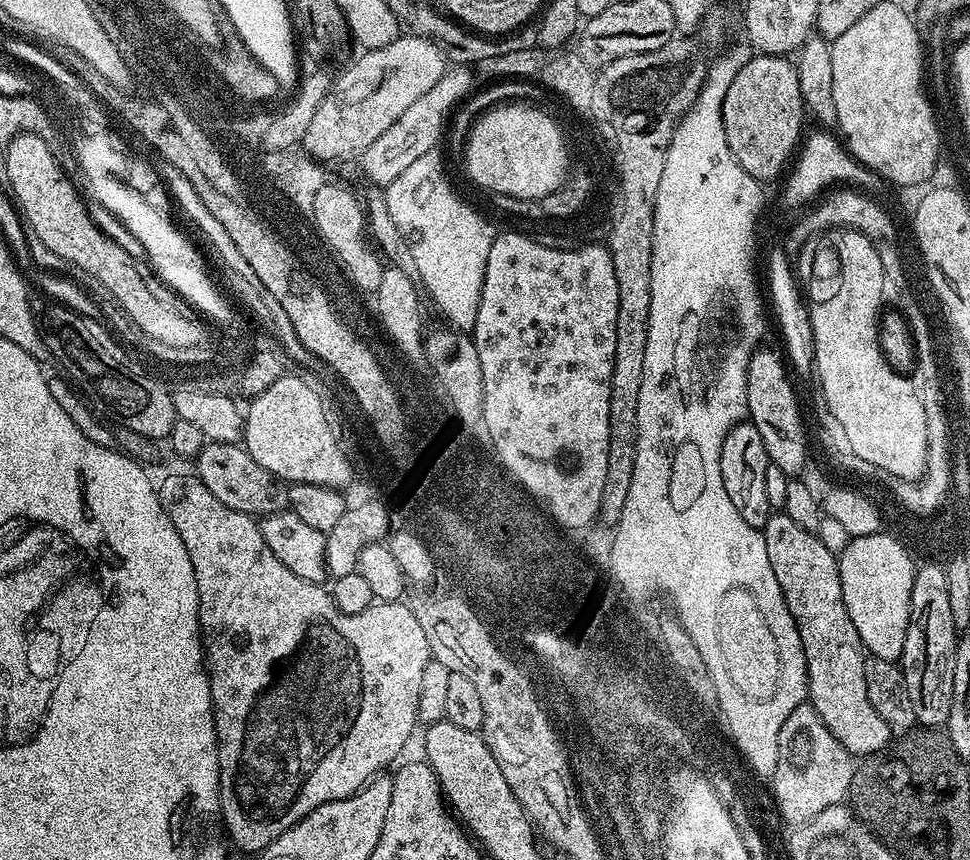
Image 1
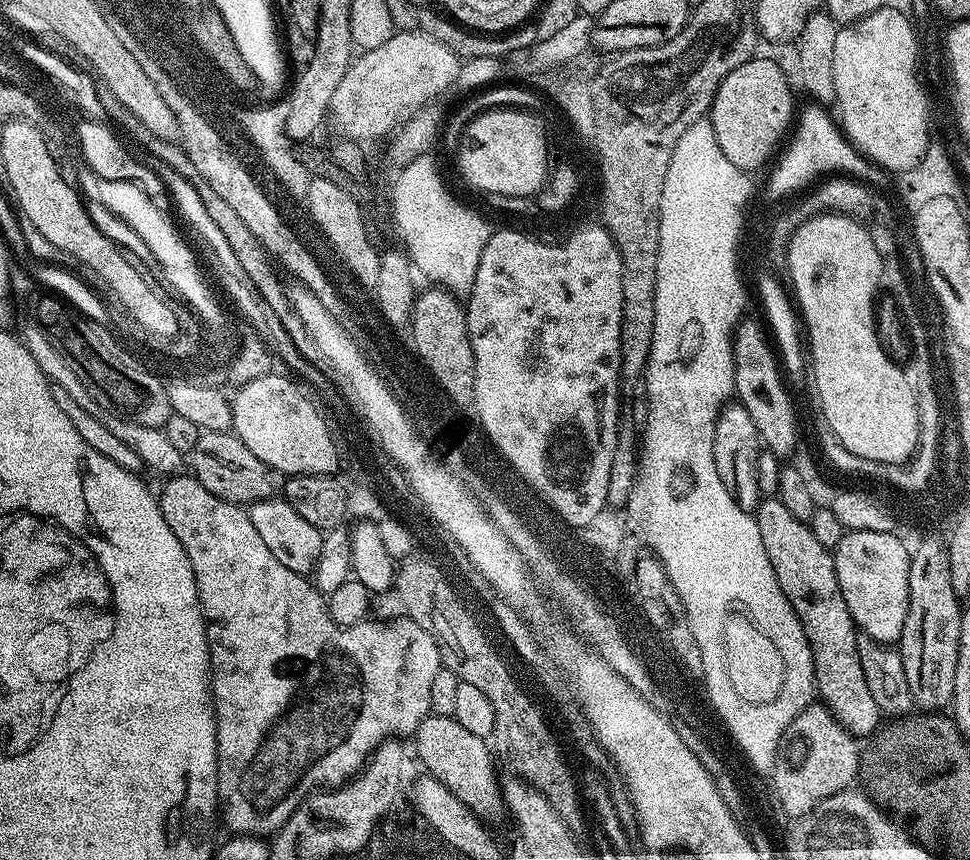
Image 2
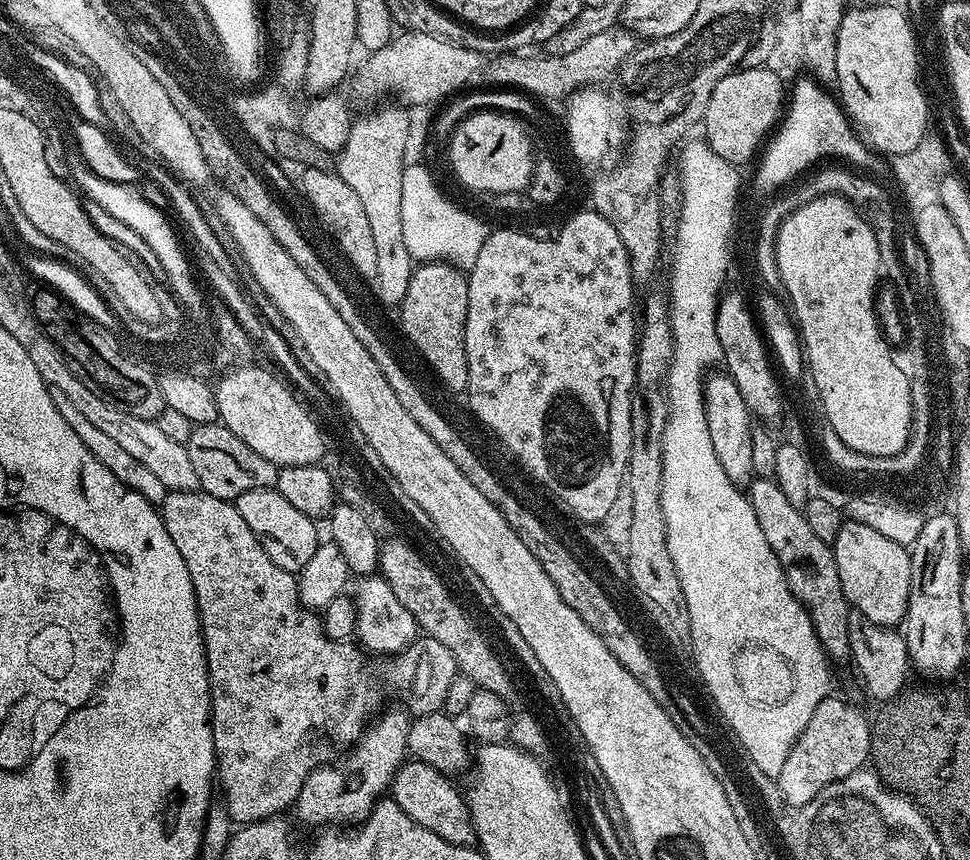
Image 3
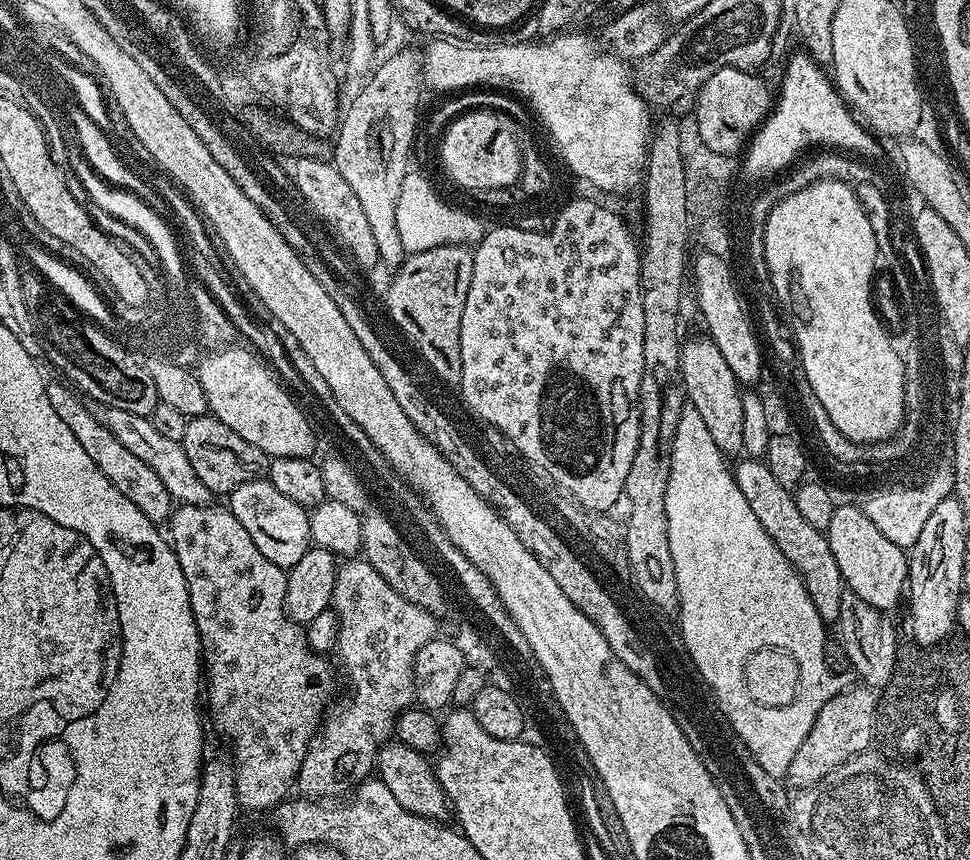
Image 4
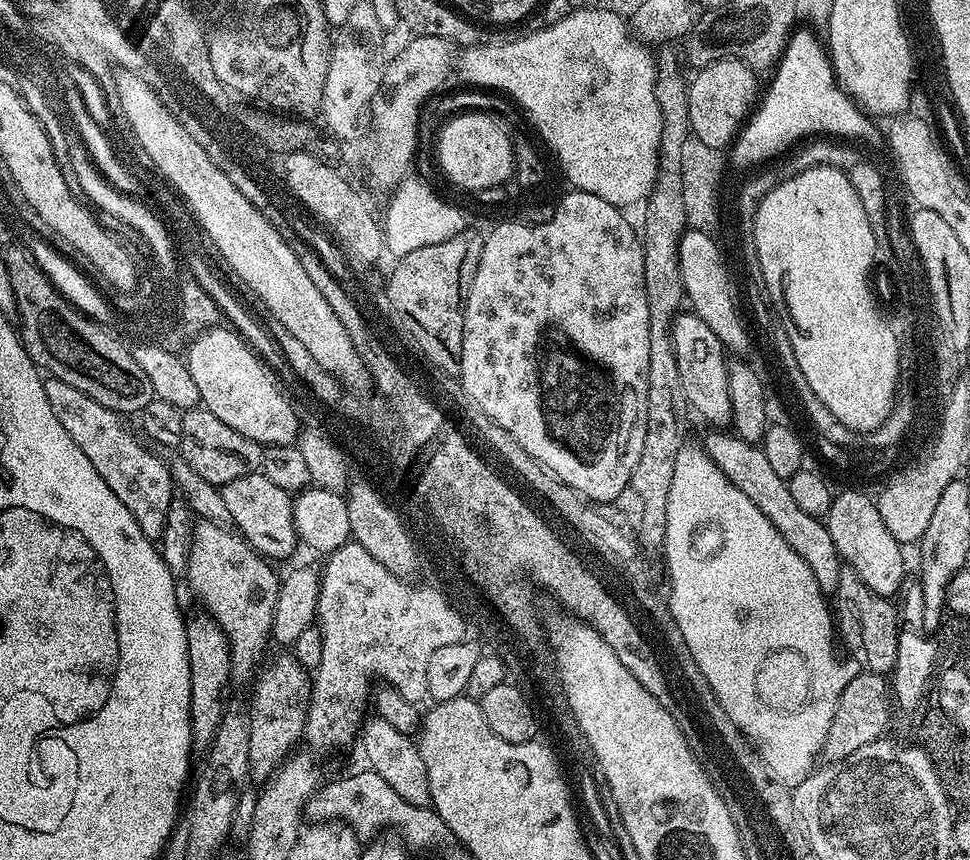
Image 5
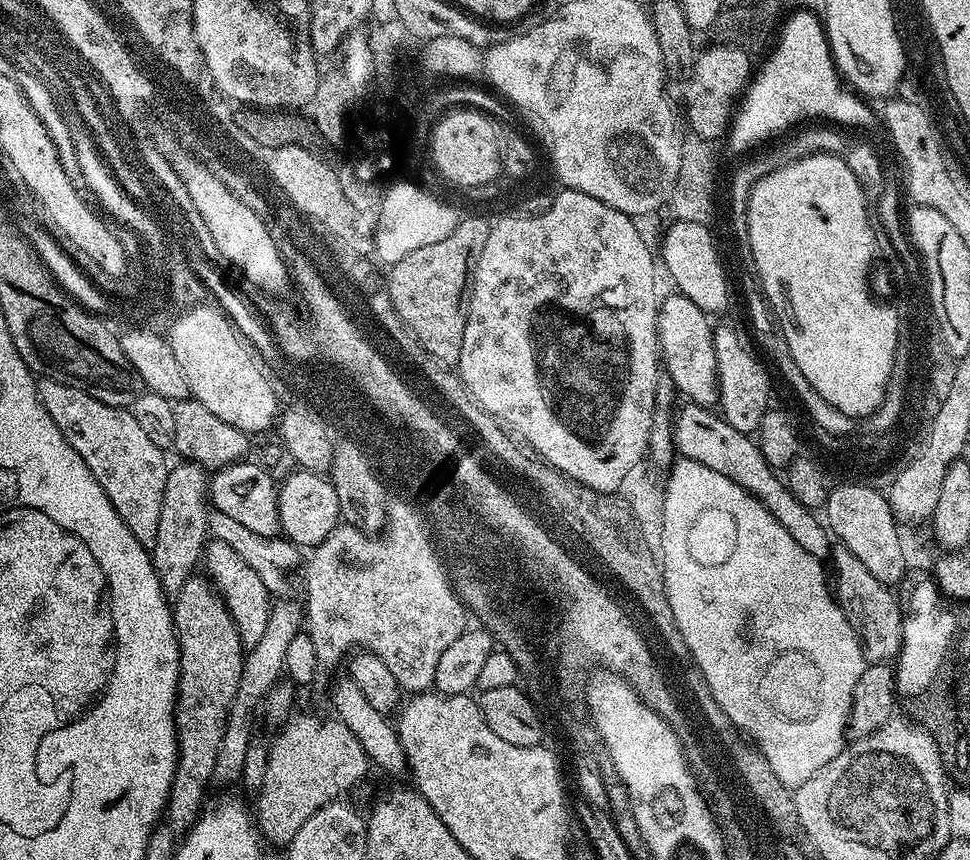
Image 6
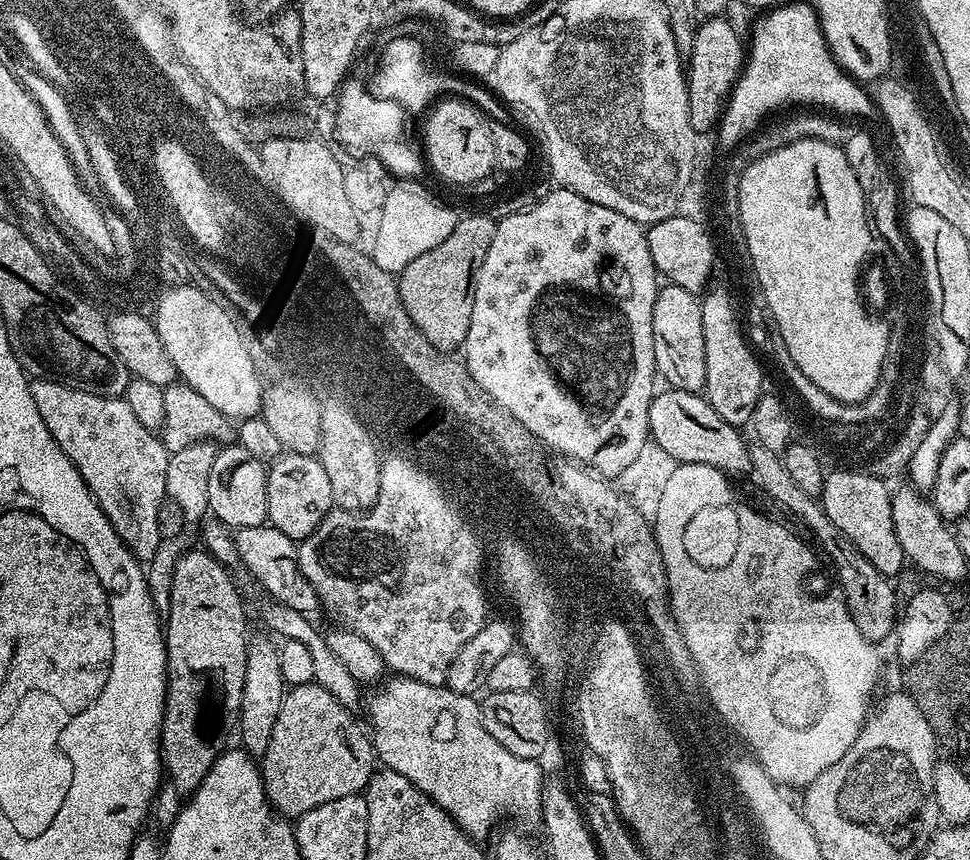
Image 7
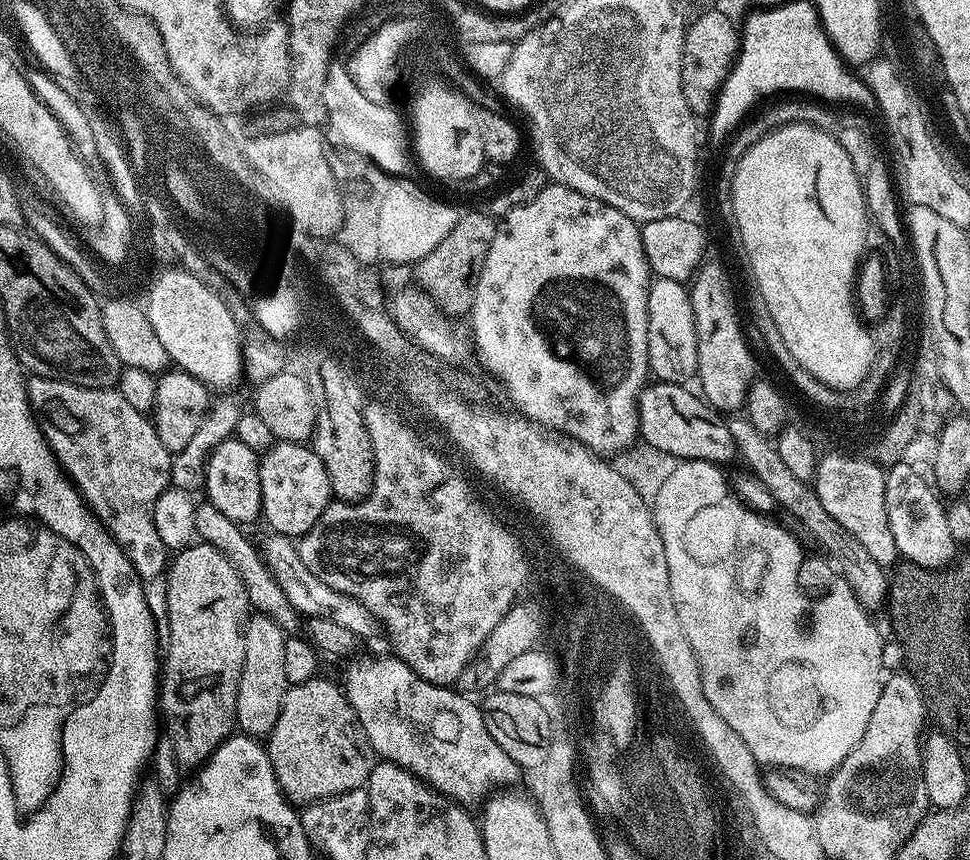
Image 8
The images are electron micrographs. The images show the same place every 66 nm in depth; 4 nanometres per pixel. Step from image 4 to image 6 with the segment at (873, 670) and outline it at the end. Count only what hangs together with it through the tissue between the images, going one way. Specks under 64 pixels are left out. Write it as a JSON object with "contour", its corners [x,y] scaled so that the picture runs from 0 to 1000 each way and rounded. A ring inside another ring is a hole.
{"contour":[[[862,630],[857,634],[856,651],[862,655],[862,701],[866,703],[872,723],[876,723],[885,742],[892,769],[923,769],[931,747],[932,721],[925,690],[916,680],[905,677],[905,672],[901,672],[901,667],[897,667],[897,663],[893,663],[893,658],[889,658],[889,653],[880,649],[880,644],[876,644],[870,633]]]}

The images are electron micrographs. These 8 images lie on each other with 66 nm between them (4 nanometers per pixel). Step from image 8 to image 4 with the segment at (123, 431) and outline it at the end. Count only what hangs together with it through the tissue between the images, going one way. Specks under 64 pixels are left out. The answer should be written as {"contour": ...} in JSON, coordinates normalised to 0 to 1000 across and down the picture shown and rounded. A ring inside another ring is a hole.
{"contour":[[[51,445],[49,462],[60,486],[64,486],[64,491],[76,500],[76,509],[85,514],[85,523],[97,533],[97,542],[101,542],[101,547],[105,547],[105,551],[109,551],[109,556],[113,556],[113,560],[118,560],[118,565],[122,565],[122,570],[126,570],[126,574],[130,574],[130,579],[134,579],[134,584],[138,584],[138,588],[142,588],[142,593],[146,593],[157,609],[168,610],[168,605],[170,608],[179,594],[179,583],[171,565],[167,565],[167,556],[163,556],[163,551],[159,551],[146,533],[134,528],[134,523],[130,523],[130,519],[126,519],[126,514],[122,514],[122,509],[118,509],[118,505],[113,505],[113,500],[99,488],[96,476],[91,476],[68,448]]]}

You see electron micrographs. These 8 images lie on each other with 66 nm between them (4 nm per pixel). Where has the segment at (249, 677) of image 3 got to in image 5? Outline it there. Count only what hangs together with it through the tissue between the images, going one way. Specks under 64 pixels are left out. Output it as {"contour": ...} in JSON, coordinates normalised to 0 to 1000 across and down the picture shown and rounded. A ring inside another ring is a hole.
{"contour":[[[206,605],[199,613],[192,673],[194,672],[199,691],[206,697],[205,706],[219,716],[221,723],[225,723],[229,737],[233,737],[239,780],[244,787],[254,785],[271,765],[272,752],[278,749],[282,700],[287,700],[290,677],[290,671],[285,670],[284,663],[279,659],[281,657],[267,642],[261,640],[255,628],[238,613],[222,609],[215,605]],[[300,762],[289,763],[268,787],[260,800],[260,814],[258,813],[258,891],[259,901],[268,906],[268,909],[276,907],[281,898],[297,883],[304,871],[305,864],[310,864],[313,855],[313,841],[318,838],[318,812],[320,808],[320,786],[308,770]]]}

